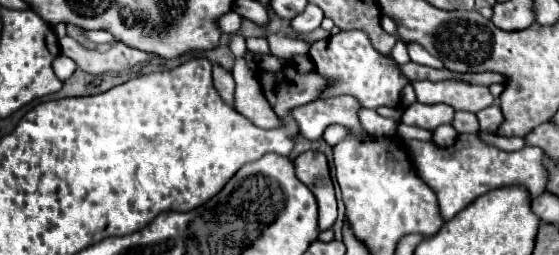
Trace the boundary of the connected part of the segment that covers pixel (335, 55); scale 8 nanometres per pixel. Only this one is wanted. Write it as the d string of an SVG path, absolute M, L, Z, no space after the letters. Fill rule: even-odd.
M360 30L340 32L336 36L330 36L326 40L318 40L310 48L310 58L316 66L316 70L322 76L328 76L334 82L332 88L324 92L326 96L338 96L338 94L354 94L358 100L362 100L364 108L376 110L378 106L398 108L400 106L400 92L408 84L408 80L398 70L396 62L390 56L382 56L380 52L374 52L368 36Z

